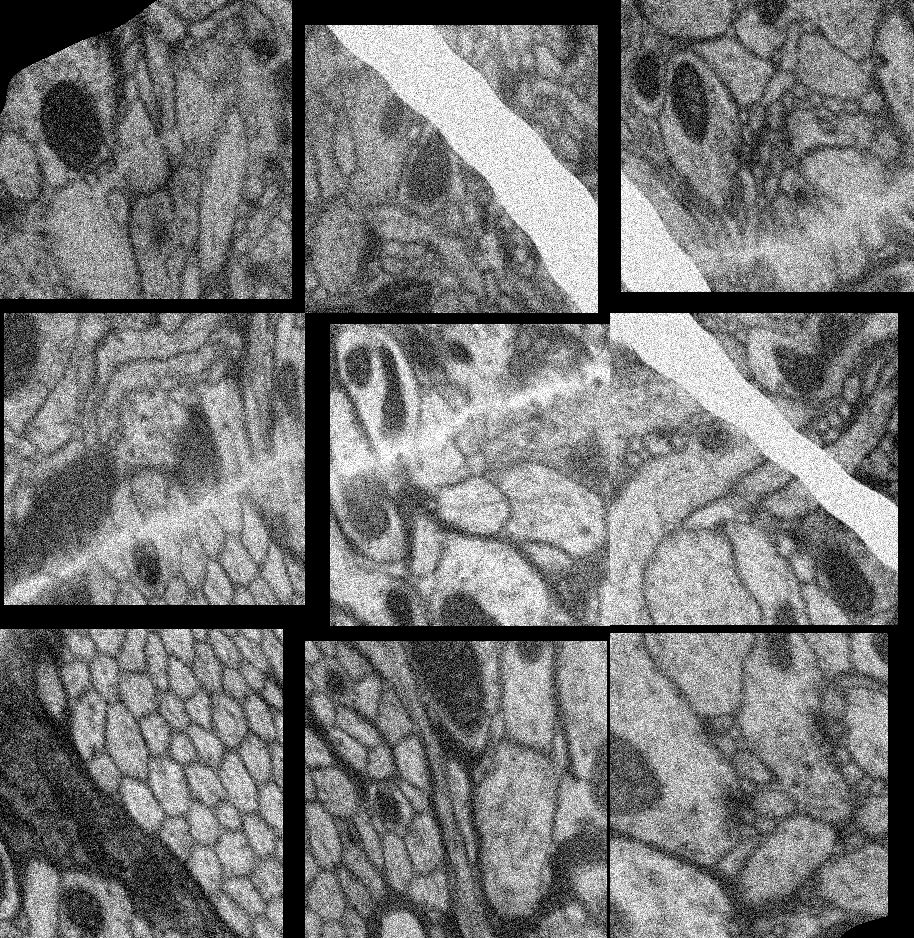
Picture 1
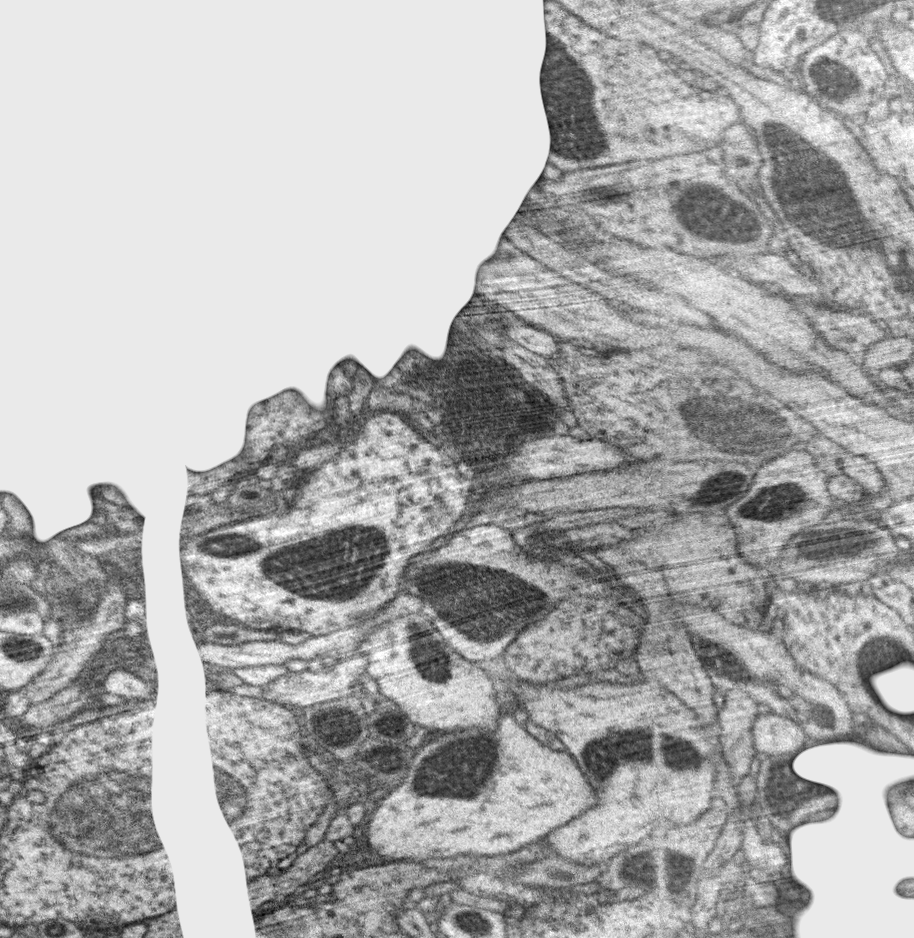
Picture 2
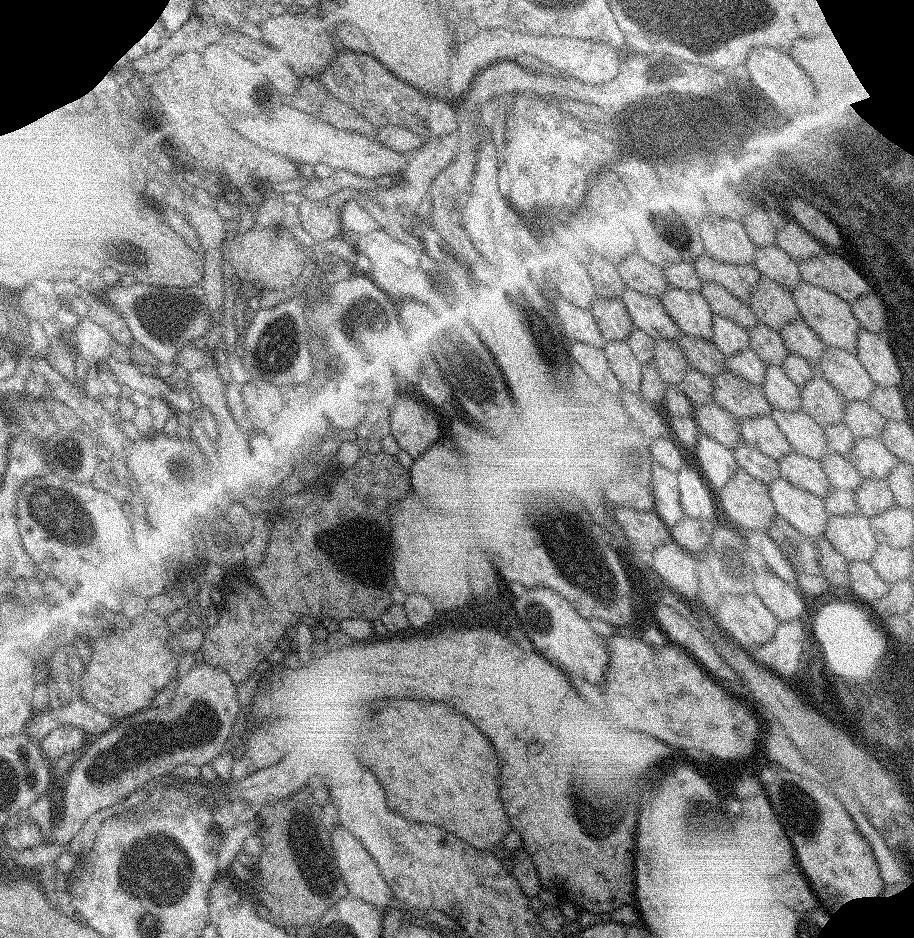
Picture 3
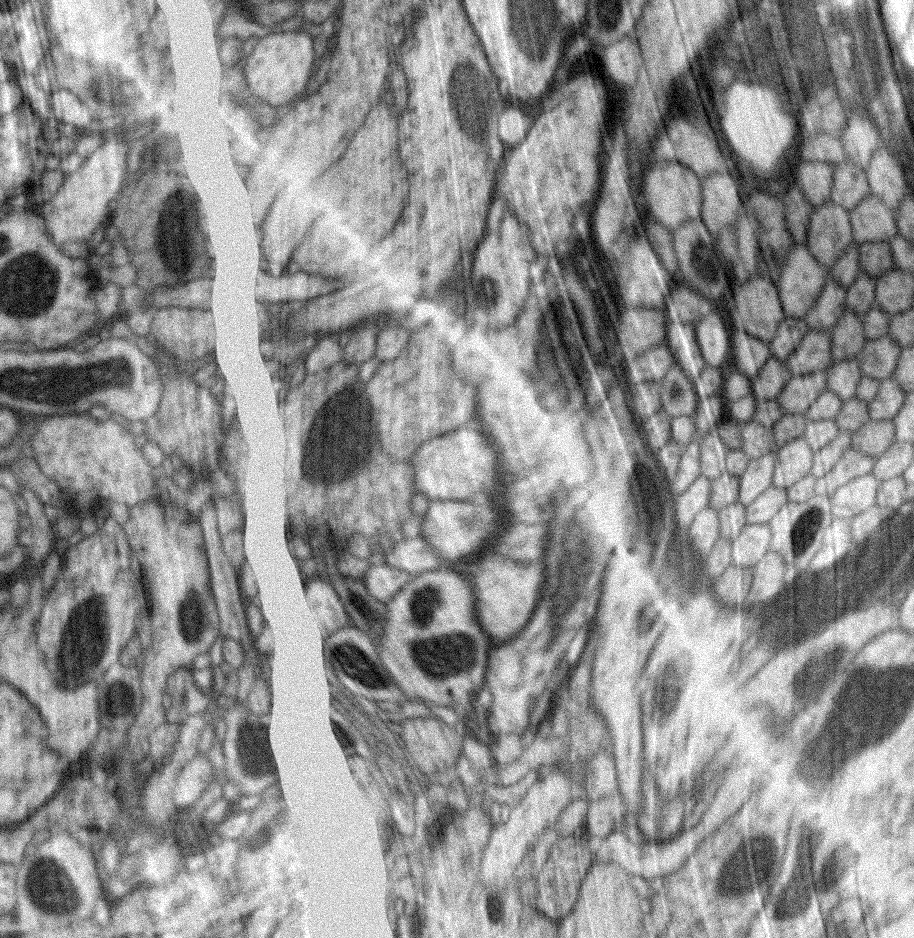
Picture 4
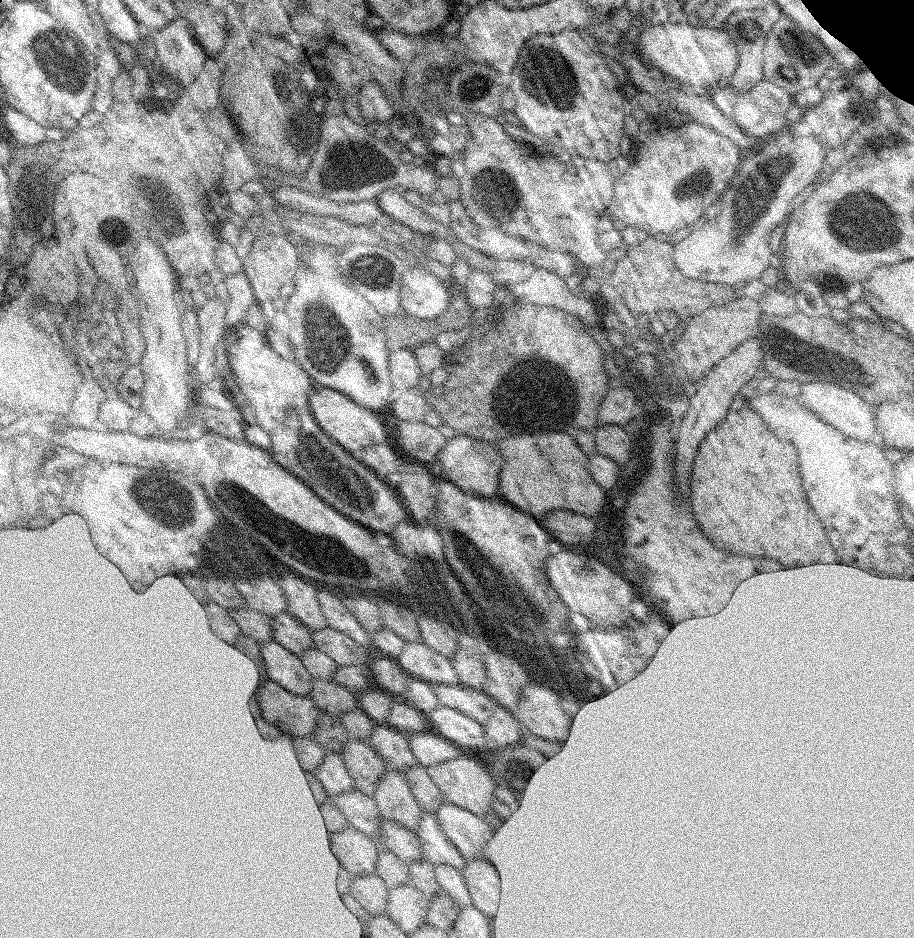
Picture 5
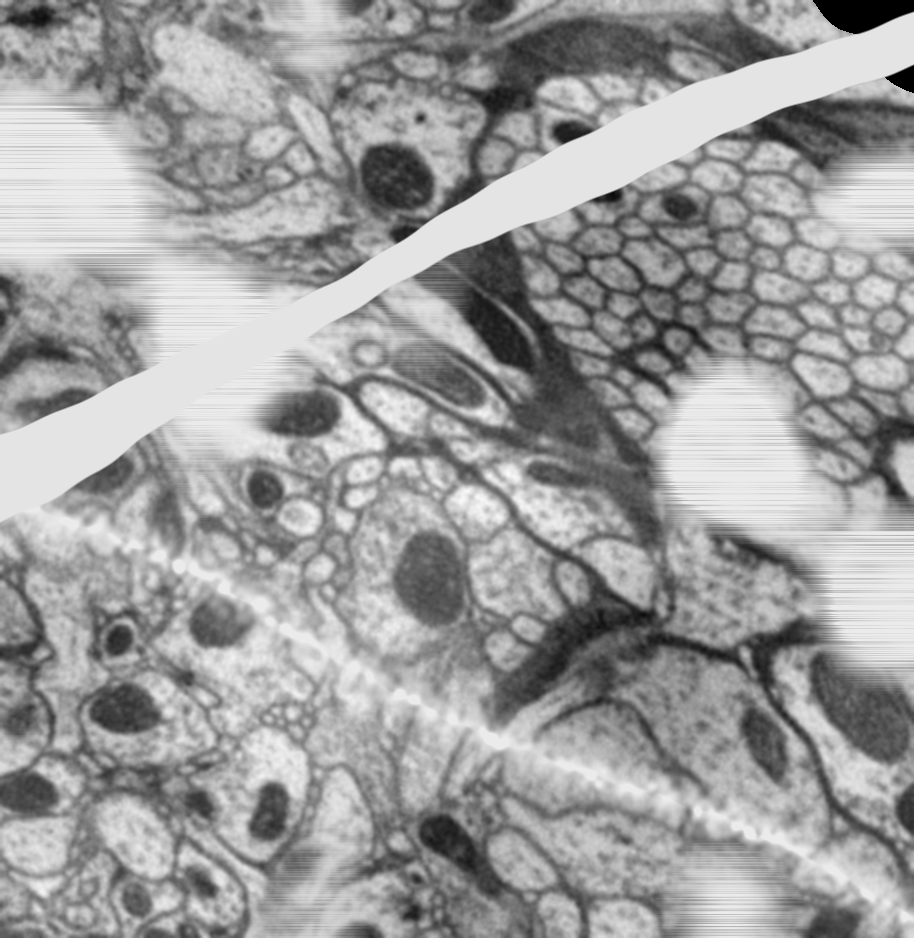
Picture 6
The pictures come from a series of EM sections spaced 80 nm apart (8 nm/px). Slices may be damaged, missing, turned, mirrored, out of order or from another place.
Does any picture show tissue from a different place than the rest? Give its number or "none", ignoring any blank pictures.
2

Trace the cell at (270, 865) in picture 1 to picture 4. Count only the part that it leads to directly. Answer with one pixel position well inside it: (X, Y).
(874, 258)

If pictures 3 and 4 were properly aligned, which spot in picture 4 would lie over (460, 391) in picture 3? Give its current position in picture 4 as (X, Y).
(559, 528)

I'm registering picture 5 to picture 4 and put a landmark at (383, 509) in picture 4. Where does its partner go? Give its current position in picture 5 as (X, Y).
(458, 407)

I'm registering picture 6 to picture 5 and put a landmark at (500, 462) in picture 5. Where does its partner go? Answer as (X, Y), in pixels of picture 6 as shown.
(480, 532)

